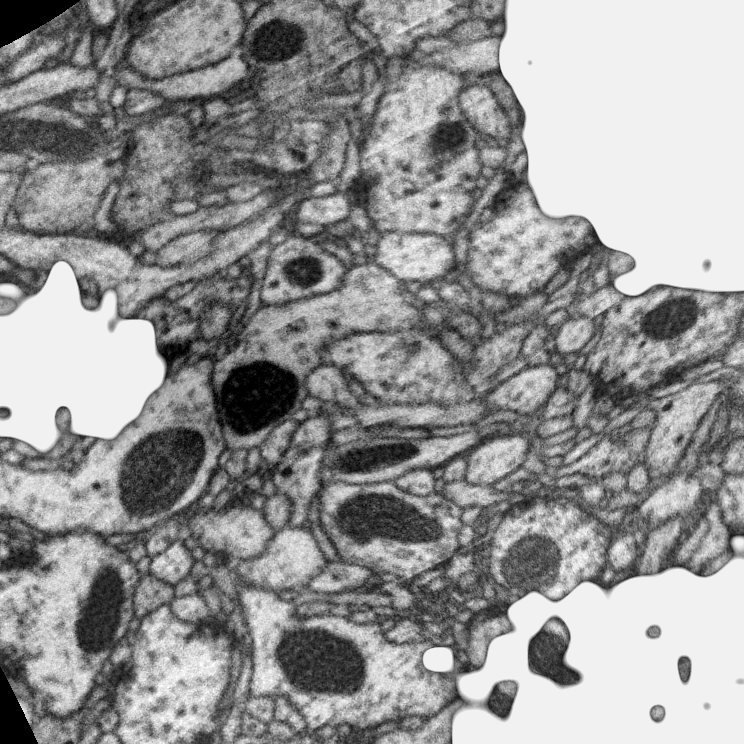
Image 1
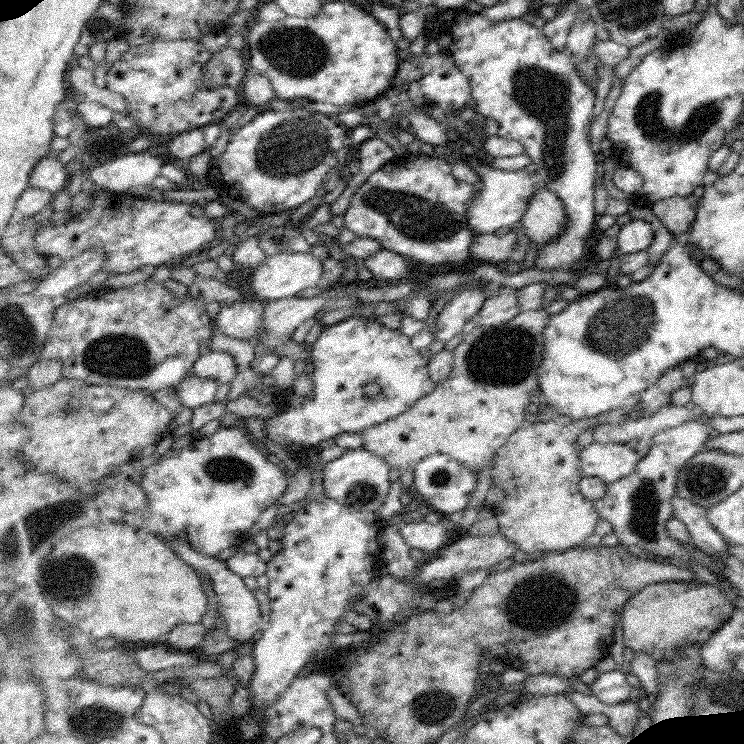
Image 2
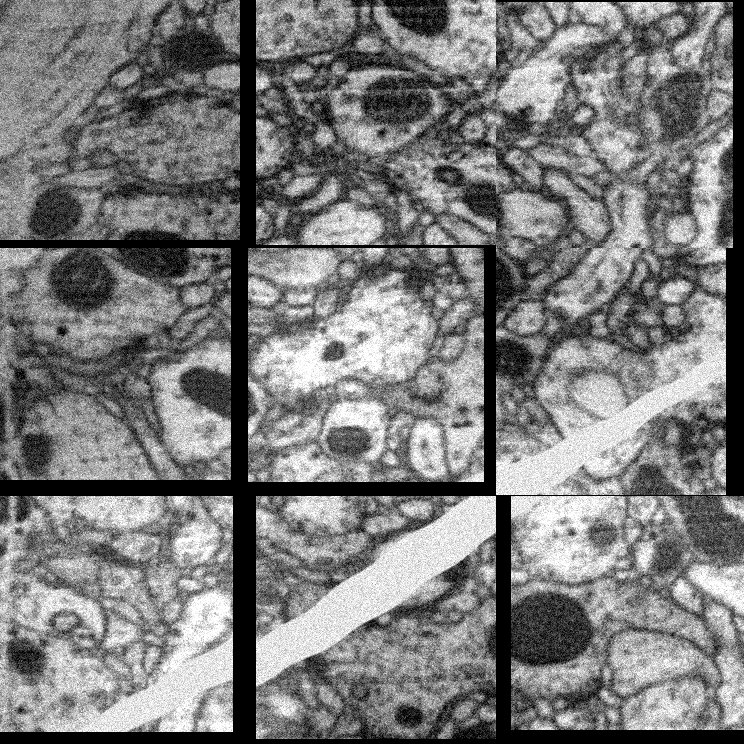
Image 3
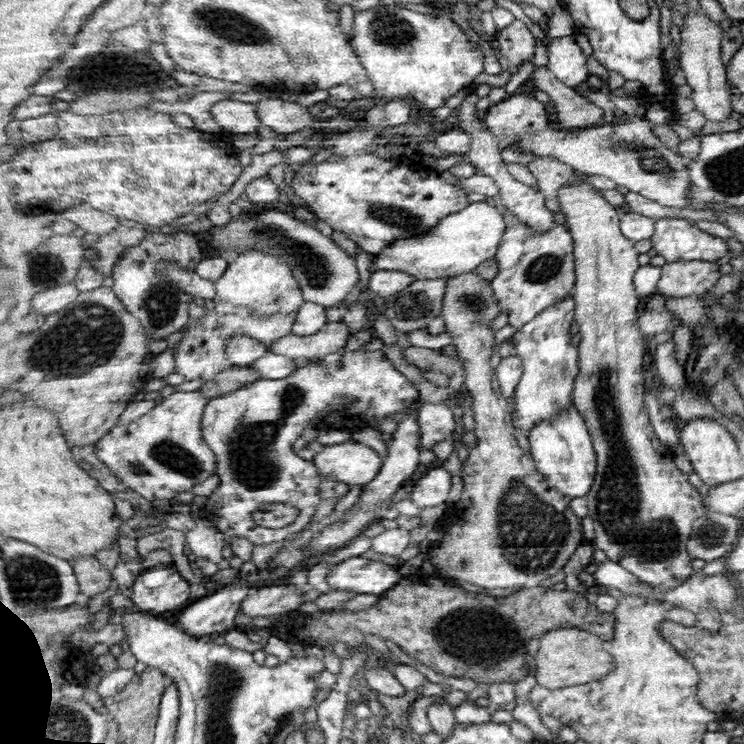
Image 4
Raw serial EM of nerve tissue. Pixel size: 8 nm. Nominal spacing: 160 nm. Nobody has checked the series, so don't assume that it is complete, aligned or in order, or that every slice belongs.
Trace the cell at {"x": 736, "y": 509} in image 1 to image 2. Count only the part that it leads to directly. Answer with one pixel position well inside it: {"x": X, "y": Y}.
{"x": 51, "y": 175}

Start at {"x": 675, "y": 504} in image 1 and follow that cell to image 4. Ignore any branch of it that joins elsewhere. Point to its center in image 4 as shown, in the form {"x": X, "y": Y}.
{"x": 236, "y": 118}

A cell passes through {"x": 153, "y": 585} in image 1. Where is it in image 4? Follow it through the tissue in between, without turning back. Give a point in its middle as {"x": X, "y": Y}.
{"x": 687, "y": 279}

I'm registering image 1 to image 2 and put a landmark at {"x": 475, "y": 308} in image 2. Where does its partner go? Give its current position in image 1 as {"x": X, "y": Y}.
{"x": 302, "y": 434}

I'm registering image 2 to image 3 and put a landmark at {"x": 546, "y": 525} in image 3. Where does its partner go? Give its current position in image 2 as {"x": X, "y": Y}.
{"x": 516, "y": 502}

